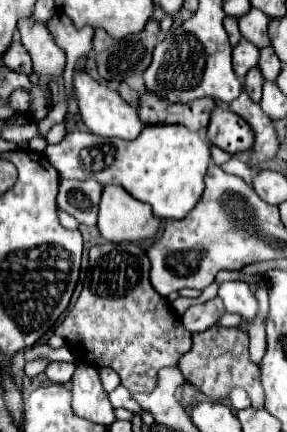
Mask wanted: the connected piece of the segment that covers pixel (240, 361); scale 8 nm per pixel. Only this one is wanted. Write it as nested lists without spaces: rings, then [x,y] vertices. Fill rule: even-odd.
[[[211,326],[205,332],[193,334],[193,348],[185,356],[181,356],[179,370],[183,372],[185,380],[189,380],[197,390],[201,390],[213,401],[226,399],[226,387],[241,386],[247,390],[253,408],[265,408],[265,394],[259,380],[259,368],[253,362],[249,362],[247,344],[249,336],[245,330]],[[221,364],[223,364],[223,376],[221,376]]]

